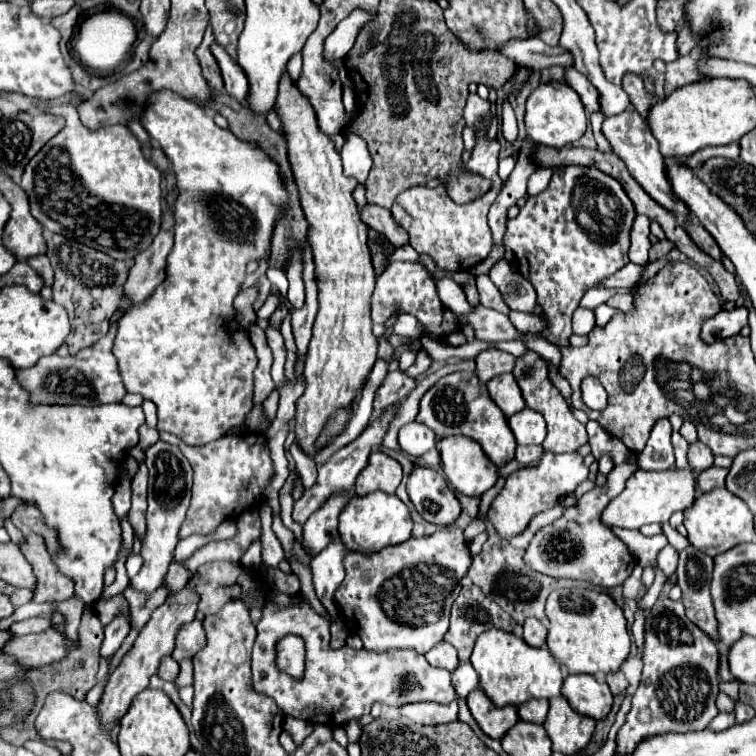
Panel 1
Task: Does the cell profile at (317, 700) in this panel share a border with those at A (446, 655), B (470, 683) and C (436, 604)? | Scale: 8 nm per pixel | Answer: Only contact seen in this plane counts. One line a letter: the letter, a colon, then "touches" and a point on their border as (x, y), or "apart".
A: touches (435, 666)
B: touches (453, 685)
C: touches (394, 648)

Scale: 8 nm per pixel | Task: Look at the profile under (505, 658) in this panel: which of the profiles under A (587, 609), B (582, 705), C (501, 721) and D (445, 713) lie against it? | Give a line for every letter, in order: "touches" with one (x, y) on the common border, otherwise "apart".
A: touches (554, 657)
B: touches (562, 685)
C: touches (493, 702)
D: apart

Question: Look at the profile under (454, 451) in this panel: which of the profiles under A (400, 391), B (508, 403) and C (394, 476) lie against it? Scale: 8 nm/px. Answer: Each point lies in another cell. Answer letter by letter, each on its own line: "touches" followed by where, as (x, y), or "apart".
A: apart
B: apart
C: apart

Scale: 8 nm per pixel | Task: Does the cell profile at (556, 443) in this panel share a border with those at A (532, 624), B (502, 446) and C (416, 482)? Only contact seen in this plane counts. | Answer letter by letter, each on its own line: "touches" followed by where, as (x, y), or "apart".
A: apart
B: apart
C: apart

